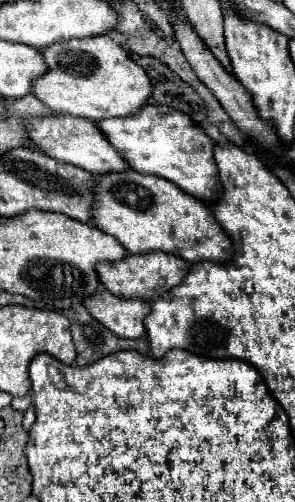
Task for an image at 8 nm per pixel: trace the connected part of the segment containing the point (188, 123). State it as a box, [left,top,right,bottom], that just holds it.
[95,103,217,201]

